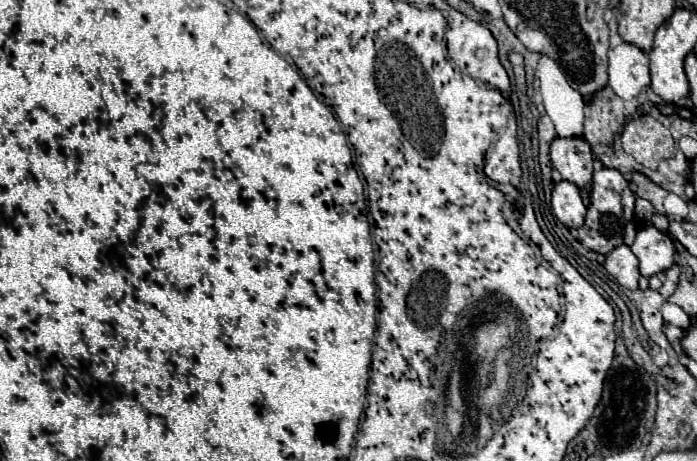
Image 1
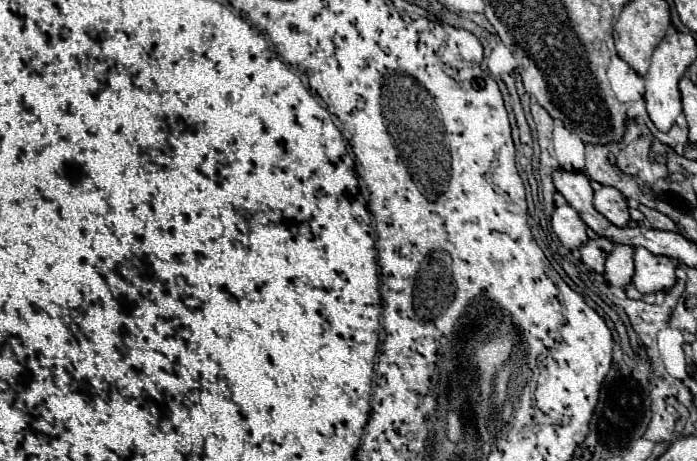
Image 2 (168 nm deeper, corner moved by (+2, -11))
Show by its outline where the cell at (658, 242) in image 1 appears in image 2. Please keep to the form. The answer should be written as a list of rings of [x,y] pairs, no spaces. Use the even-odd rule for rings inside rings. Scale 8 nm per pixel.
[[[638,247],[634,249],[634,265],[636,265],[636,271],[632,277],[632,285],[640,293],[664,291],[676,283],[674,263],[670,257],[654,255],[644,247]]]

